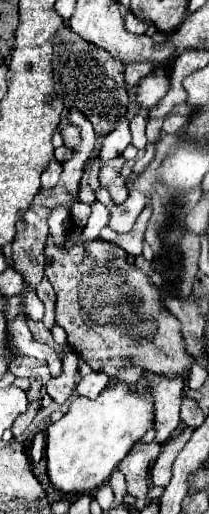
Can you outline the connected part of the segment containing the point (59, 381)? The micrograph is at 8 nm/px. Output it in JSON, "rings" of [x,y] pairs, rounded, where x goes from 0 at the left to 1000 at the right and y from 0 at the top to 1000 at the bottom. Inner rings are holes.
{"rings":[[[301,673],[301,685],[311,685],[311,696],[301,696],[292,728],[225,743],[225,767],[273,786],[301,786],[311,778],[330,778],[349,770],[359,751],[368,751],[368,704],[378,704],[378,693],[330,673]]]}

